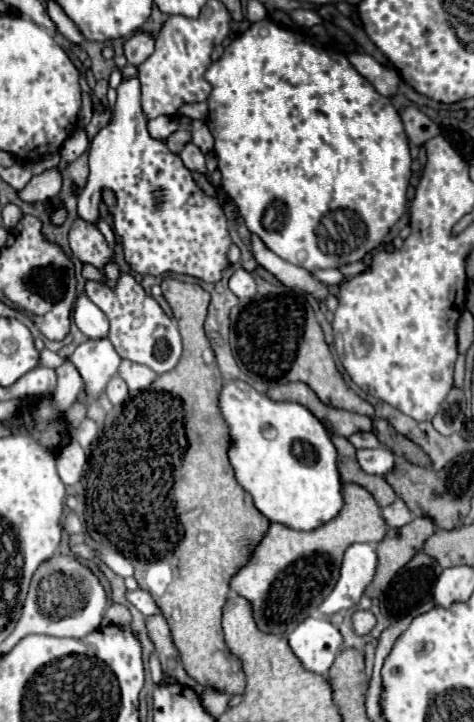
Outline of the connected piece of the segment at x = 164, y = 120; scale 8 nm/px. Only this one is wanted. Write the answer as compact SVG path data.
M159 116L155 120L149 120L147 122L147 130L153 138L159 138L159 140L165 140L171 132L175 132L179 128L179 122L173 120L173 118L167 118L167 116Z

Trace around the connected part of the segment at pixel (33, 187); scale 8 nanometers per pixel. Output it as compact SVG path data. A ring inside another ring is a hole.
M49 168L31 178L31 182L19 190L19 200L23 202L43 202L57 196L61 190L61 174L57 168Z

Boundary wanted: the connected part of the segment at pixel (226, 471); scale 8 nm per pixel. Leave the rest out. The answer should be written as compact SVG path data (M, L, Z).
M169 276L163 278L161 290L179 324L183 354L175 370L161 374L151 384L151 390L175 394L175 398L183 402L183 414L187 414L187 454L183 454L183 462L175 466L175 482L171 482L171 502L175 502L183 538L179 540L179 550L175 550L175 562L169 562L173 580L165 594L153 596L153 600L171 626L171 640L179 650L187 674L201 686L237 696L245 690L245 674L239 660L223 642L221 610L231 576L251 558L253 548L269 528L269 520L253 506L251 496L239 486L227 458L231 440L217 404L223 380L203 330L211 300L209 292L199 284L179 282Z

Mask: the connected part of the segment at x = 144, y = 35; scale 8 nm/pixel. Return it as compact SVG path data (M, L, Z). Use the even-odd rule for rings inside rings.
M135 32L131 38L125 40L123 44L123 54L127 58L129 64L133 66L139 66L141 62L145 62L151 54L153 54L153 46L155 46L155 40L149 32Z

